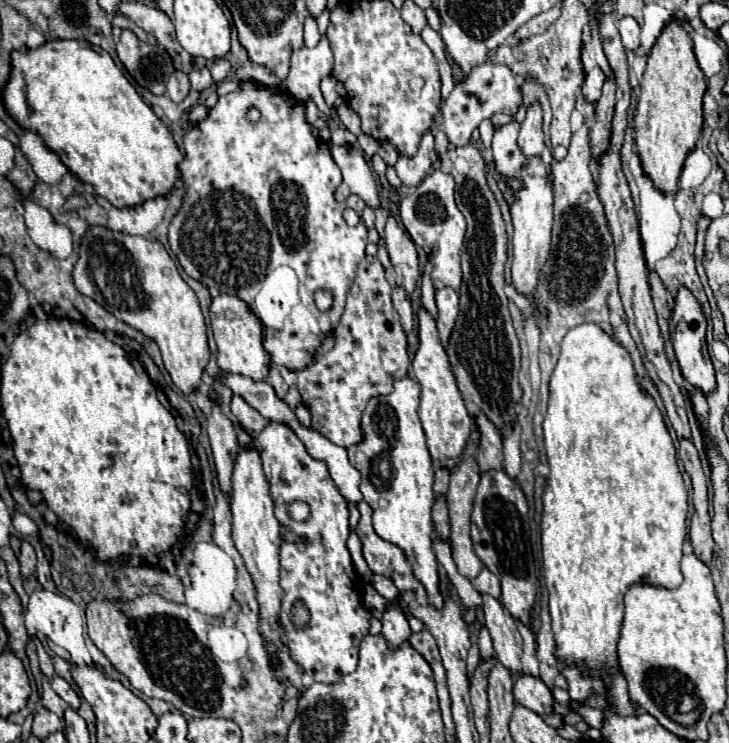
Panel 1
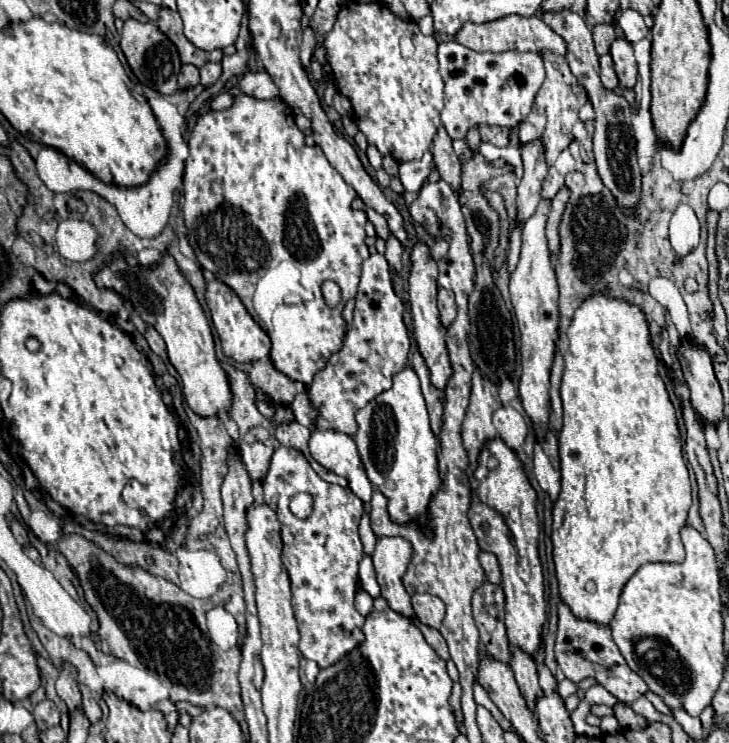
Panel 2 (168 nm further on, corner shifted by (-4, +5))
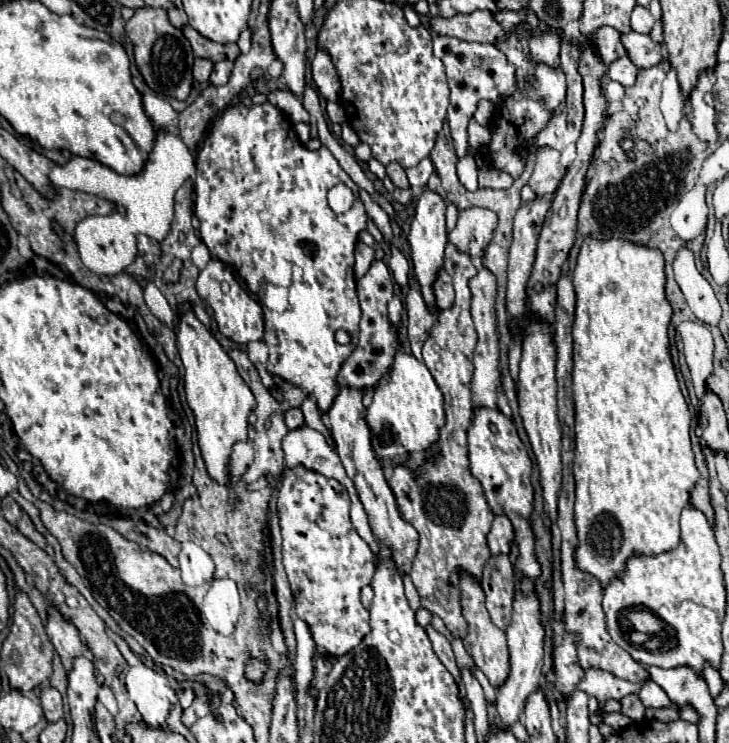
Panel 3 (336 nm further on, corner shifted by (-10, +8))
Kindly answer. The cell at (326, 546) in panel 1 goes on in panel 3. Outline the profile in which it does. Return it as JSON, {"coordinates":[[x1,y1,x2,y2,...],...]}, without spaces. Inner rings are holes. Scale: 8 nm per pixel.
{"coordinates":[[303,467,285,469,277,505,283,533,283,565,291,589,297,591,297,617,309,625,321,655,345,655,371,631,369,611,361,605,361,589,371,583,375,555,357,535,349,519,349,507,349,495,339,481]]}

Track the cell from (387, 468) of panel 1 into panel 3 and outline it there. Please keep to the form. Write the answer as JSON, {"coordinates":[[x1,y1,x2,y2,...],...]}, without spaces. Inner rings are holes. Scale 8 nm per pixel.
{"coordinates":[[405,351,395,355,391,373,383,377,367,407,367,423,373,431,373,447,383,467,407,461,409,467,419,469,427,461,427,449,439,439,437,431,445,423,445,401,425,363]]}

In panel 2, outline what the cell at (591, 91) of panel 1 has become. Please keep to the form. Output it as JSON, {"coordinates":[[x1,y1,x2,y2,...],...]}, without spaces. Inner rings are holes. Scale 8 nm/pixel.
{"coordinates":[[605,54,605,56,599,58,599,62,601,62,601,82,603,82,603,86,605,86,607,90,615,90,619,82,617,82,617,74,615,74,615,70,613,70,613,60,611,60,611,56]]}

